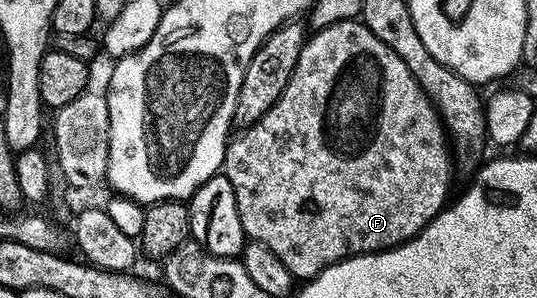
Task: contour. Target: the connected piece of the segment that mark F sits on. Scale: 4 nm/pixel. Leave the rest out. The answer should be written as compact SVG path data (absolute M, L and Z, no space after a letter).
M359 19L343 20L332 26L326 26L325 28L313 31L305 39L304 49L298 58L298 66L294 66L294 74L290 74L290 82L286 82L286 90L282 90L278 102L274 102L274 106L270 106L270 110L266 110L266 114L262 114L260 120L257 120L254 124L247 125L241 132L244 132L241 136L233 135L231 137L228 149L224 152L222 174L228 179L230 186L234 186L234 198L238 202L238 218L242 218L244 235L248 240L257 240L266 246L270 246L270 250L274 250L274 254L278 254L278 258L287 266L288 273L297 281L307 282L312 277L317 276L323 268L328 268L331 264L336 264L339 260L346 259L347 256L361 256L363 252L382 252L385 248L394 248L398 244L405 244L407 240L414 238L421 232L449 203L450 195L448 196L448 187L452 184L454 157L450 151L448 134L444 131L444 123L440 121L440 116L436 113L436 108L432 105L432 99L424 93L422 86L414 78L414 74L410 74L410 70L406 67L406 62L402 62L402 58L398 58L398 54L394 54L394 50L390 50L390 46L386 46L386 42L382 42L382 38L375 36Z

